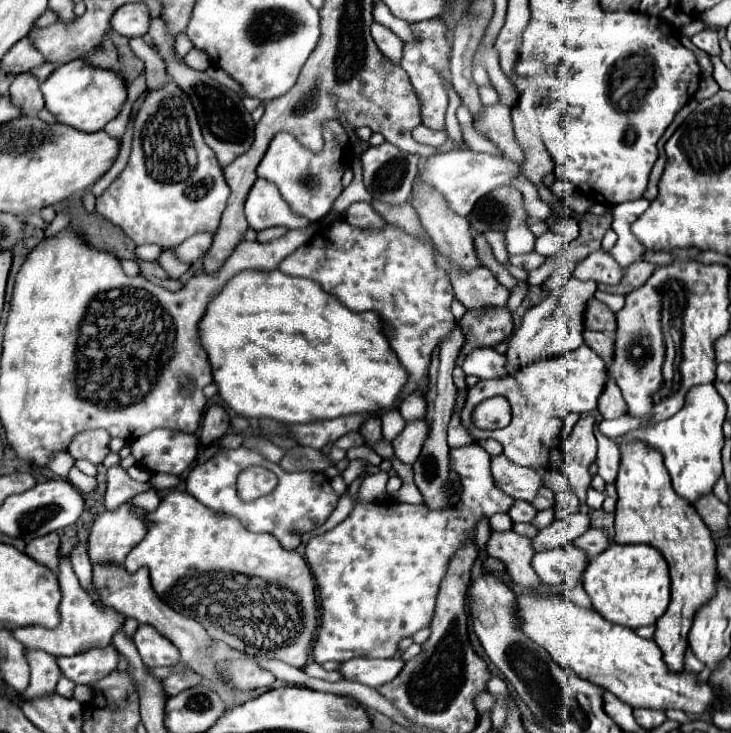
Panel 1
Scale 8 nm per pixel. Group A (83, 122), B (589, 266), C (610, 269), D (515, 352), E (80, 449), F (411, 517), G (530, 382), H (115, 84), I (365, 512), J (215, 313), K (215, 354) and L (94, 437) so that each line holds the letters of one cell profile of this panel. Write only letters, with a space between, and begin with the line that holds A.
A H
B C
D
E L
F I
G
J K

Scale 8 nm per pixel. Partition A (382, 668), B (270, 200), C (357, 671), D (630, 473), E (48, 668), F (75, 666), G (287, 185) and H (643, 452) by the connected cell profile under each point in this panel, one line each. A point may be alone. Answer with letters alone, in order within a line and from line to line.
A C
B
D H
E
F
G

